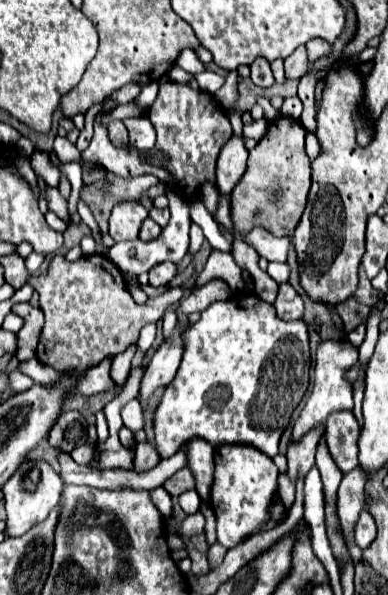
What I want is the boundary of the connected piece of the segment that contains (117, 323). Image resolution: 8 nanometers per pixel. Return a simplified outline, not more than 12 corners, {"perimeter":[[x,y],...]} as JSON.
{"perimeter":[[56,255],[32,287],[36,357],[84,373],[184,295],[138,305],[102,255]]}

